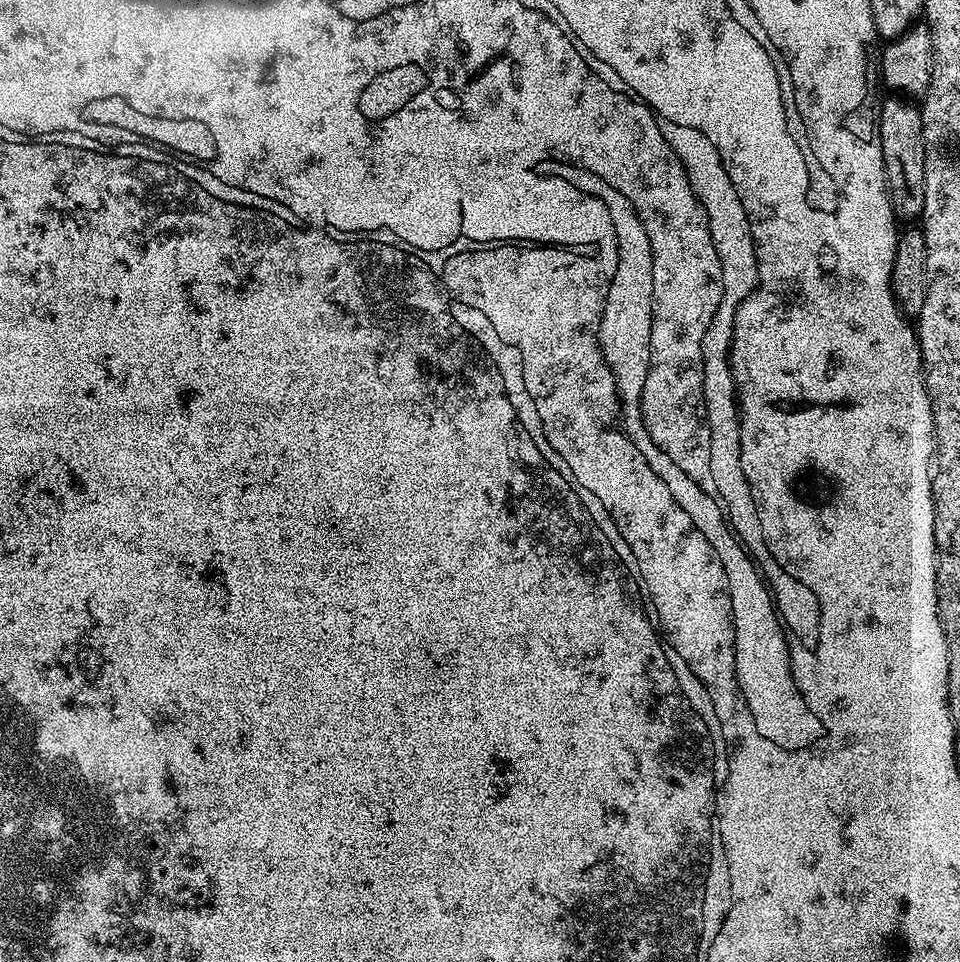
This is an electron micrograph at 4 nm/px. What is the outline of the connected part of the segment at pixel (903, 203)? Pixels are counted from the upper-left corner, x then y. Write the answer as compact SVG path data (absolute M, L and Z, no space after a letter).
M889 95L889 100L878 108L880 141L882 142L882 162L886 170L888 197L892 210L904 222L912 222L923 217L926 186L924 185L924 123L922 111L911 104L908 98Z

